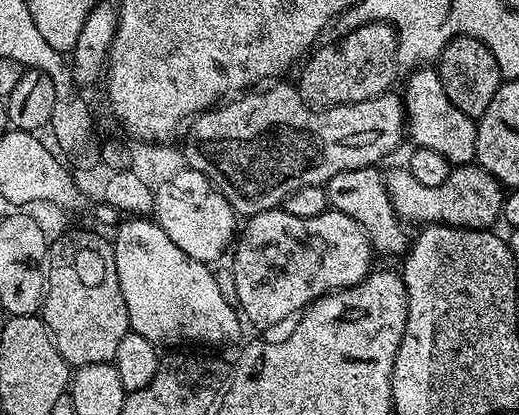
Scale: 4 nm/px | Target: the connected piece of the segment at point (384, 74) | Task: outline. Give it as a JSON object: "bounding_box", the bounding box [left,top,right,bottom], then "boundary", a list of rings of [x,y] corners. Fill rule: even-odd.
{"bounding_box":[298,21,398,106],"boundary":[[[387,21],[363,25],[334,43],[319,46],[303,65],[298,88],[309,106],[348,105],[351,101],[380,97],[393,88],[392,80],[398,77],[396,30]]]}

